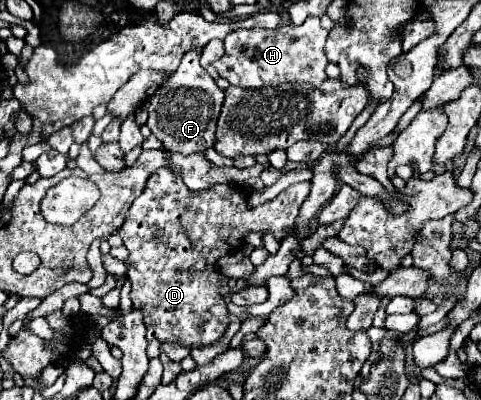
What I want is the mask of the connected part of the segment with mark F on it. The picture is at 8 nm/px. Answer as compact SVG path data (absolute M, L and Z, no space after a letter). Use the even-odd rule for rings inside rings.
M191 49L183 55L179 69L145 101L149 111L147 127L163 143L165 151L191 155L203 153L217 143L215 129L223 105L223 91L215 85L213 77L199 65L203 49Z

